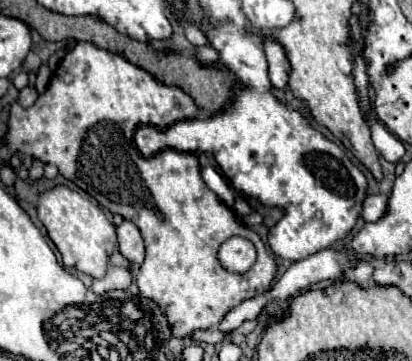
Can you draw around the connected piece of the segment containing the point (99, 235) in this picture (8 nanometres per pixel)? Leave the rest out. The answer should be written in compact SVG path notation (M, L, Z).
M58 185L40 195L38 217L58 247L64 267L76 267L92 279L102 279L106 275L110 267L110 255L118 249L118 237L114 223L108 221L104 211L94 201L88 201L76 191Z

